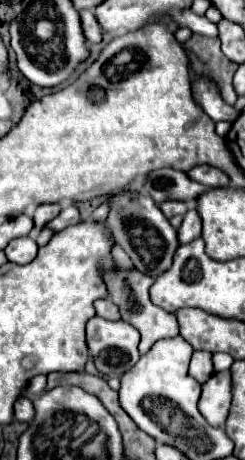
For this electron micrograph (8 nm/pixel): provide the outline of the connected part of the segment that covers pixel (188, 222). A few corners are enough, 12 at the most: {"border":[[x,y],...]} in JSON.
{"border":[[196,209],[184,215],[178,231],[180,243],[202,235],[202,221]]}

